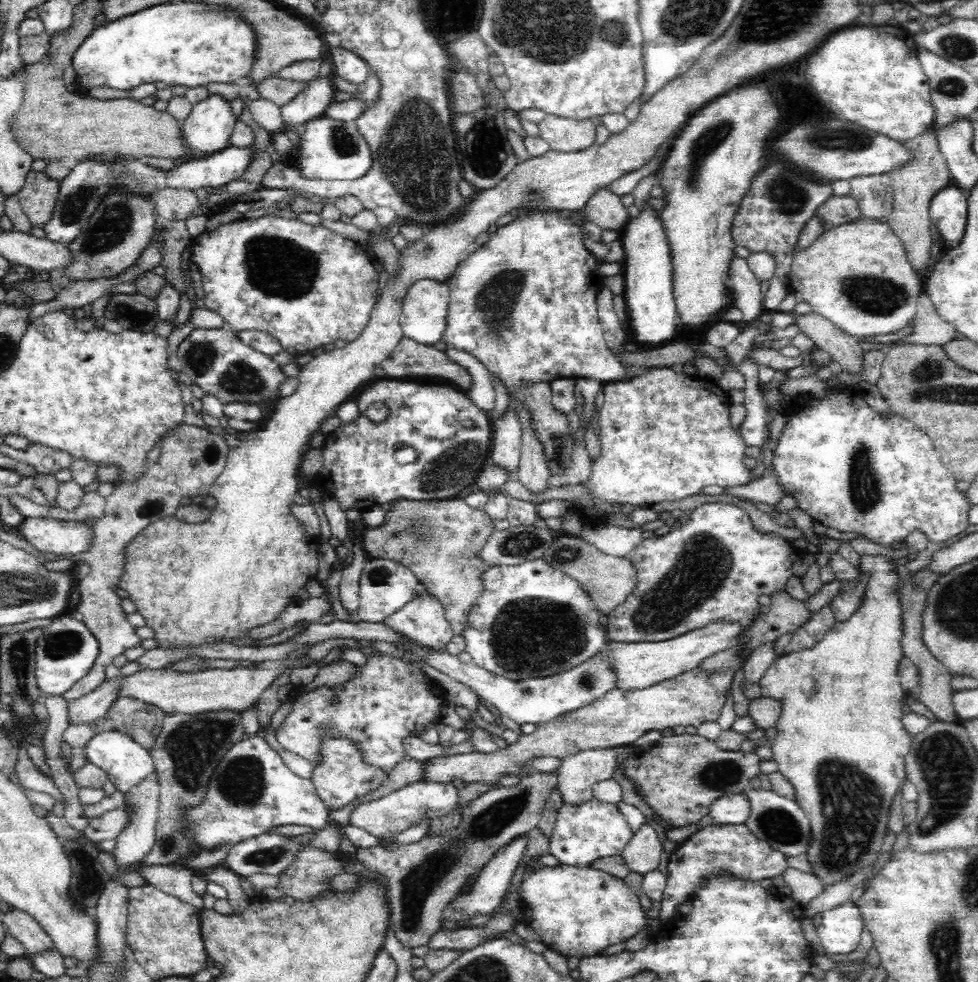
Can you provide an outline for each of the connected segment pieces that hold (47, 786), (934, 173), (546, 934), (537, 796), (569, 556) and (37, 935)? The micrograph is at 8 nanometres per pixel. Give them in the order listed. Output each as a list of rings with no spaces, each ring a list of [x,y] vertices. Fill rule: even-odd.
[[[20,746],[15,762],[15,774],[19,779],[21,786],[26,789],[35,790],[36,792],[46,792],[66,807],[66,797],[56,787],[54,781],[44,775],[42,771],[36,767],[26,754],[24,746]]]
[[[934,129],[927,131],[918,139],[902,144],[905,144],[911,150],[915,150],[916,156],[904,168],[892,170],[888,174],[893,182],[893,206],[892,214],[888,216],[888,224],[901,240],[911,267],[916,271],[921,281],[926,282],[924,280],[926,271],[924,270],[932,264],[932,254],[930,254],[930,248],[932,248],[930,226],[933,224],[930,214],[931,200],[940,190],[948,187],[951,174],[945,158],[938,149]]]
[[[561,864],[536,868],[522,882],[520,901],[522,923],[540,936],[546,948],[567,958],[600,955],[612,944],[620,944],[644,930],[658,932],[665,926],[659,918],[646,917],[638,896],[623,879],[592,867]]]
[[[559,769],[550,772],[532,772],[527,777],[522,777],[520,784],[514,788],[495,787],[480,796],[471,798],[467,805],[467,811],[460,814],[455,821],[458,826],[438,832],[438,834],[427,835],[418,842],[399,845],[396,850],[374,846],[356,850],[357,860],[362,862],[366,868],[378,871],[386,877],[390,887],[388,900],[390,900],[391,929],[393,935],[404,948],[418,948],[429,944],[430,938],[441,930],[439,923],[442,909],[456,896],[460,888],[468,884],[468,880],[478,874],[496,852],[506,844],[510,844],[516,838],[522,838],[532,828],[540,823],[542,809],[546,802],[550,789],[557,786]]]
[[[557,534],[553,547],[545,552],[545,560],[554,567],[558,567],[577,582],[589,594],[592,601],[597,604],[599,613],[608,615],[620,603],[626,600],[639,584],[638,572],[633,563],[626,557],[616,557],[600,552],[596,546],[589,544],[578,536]]]
[[[12,908],[1,913],[1,921],[6,925],[7,932],[24,944],[27,954],[54,949],[44,929],[27,912]]]

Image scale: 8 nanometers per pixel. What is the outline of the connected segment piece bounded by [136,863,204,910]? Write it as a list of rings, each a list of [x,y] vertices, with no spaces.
[[[143,863],[136,868],[136,872],[144,877],[146,884],[175,896],[184,904],[204,909],[202,895],[196,894],[190,883],[194,875],[193,869],[172,865],[148,866]]]

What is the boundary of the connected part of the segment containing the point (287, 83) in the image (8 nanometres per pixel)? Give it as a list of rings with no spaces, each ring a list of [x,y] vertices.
[[[270,76],[254,88],[259,91],[262,99],[271,101],[278,108],[282,108],[292,103],[299,93],[303,94],[309,88],[309,84]]]

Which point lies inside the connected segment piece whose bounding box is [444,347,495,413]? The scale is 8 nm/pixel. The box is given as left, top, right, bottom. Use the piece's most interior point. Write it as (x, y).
(482, 395)

